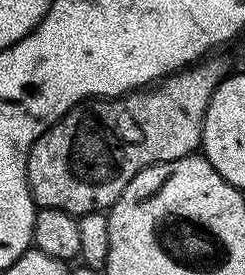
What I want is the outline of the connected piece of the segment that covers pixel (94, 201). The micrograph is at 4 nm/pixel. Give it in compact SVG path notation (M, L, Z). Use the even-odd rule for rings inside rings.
M219 57L201 59L198 63L193 63L191 66L183 68L181 71L176 71L175 74L167 76L166 79L154 84L150 89L130 91L128 95L116 95L113 99L86 99L84 103L77 104L69 113L62 115L61 118L32 145L31 152L27 155L27 186L29 188L30 198L34 200L39 207L61 209L65 213L76 217L91 212L106 212L121 197L121 193L125 193L125 185L129 185L129 181L133 181L133 177L137 177L139 171L143 171L146 167L152 167L158 163L177 161L186 155L196 154L196 152L200 150L203 141L203 126L205 125L205 113L209 109L209 101L213 97L213 93L217 89L219 82L226 79L229 74L226 61L215 58Z

